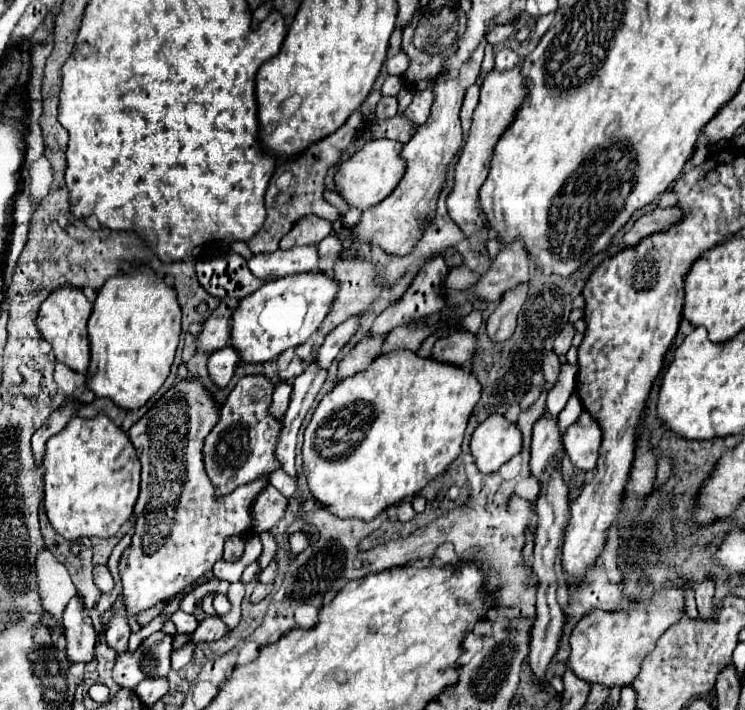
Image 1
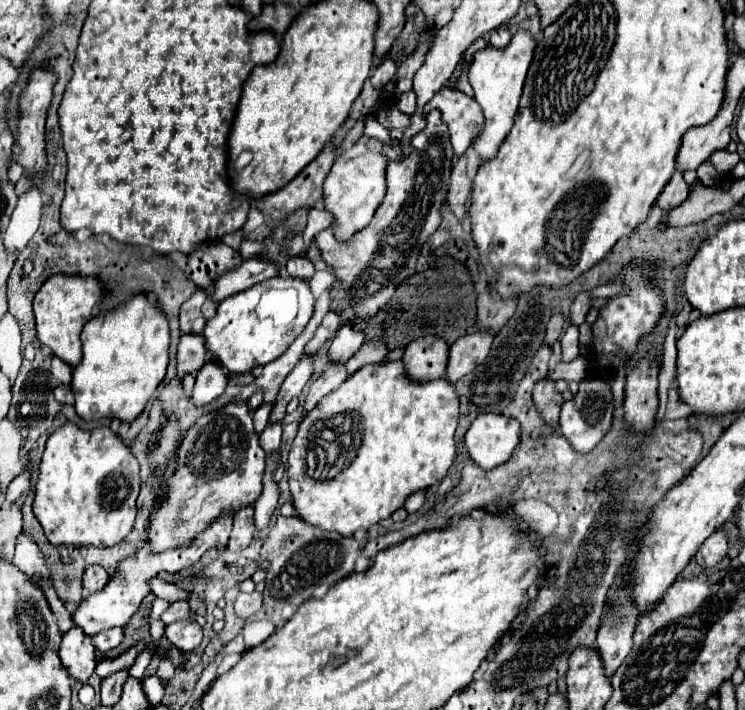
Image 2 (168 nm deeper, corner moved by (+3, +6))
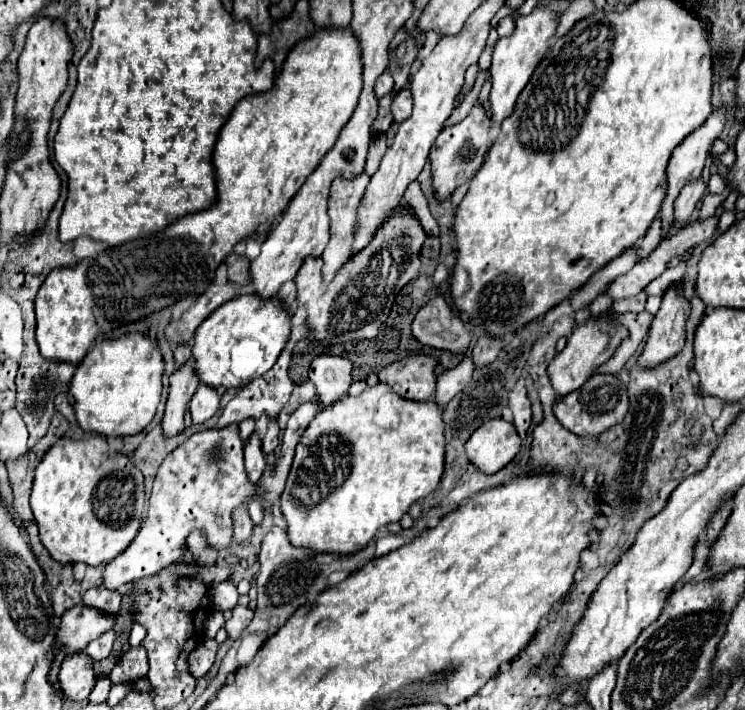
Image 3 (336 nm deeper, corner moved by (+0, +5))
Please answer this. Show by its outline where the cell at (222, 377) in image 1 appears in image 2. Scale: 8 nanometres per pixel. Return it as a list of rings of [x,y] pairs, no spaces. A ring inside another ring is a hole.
[[[208,362],[198,374],[196,374],[196,384],[194,384],[194,392],[192,392],[192,400],[194,404],[206,406],[212,400],[216,400],[224,388],[228,384],[228,378],[224,374],[222,368],[218,368],[216,362]]]

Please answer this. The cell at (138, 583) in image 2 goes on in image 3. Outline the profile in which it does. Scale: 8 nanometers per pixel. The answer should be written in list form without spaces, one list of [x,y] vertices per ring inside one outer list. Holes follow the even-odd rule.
[[[75,605],[61,617],[57,647],[65,645],[67,653],[85,651],[85,647],[107,629],[113,629],[119,615],[111,615],[87,605]]]

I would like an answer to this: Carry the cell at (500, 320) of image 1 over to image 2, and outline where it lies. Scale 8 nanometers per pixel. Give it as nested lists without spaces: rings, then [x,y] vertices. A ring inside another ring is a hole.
[[[476,332],[464,338],[458,338],[450,346],[450,358],[446,366],[446,378],[450,384],[456,384],[462,376],[472,372],[490,352],[494,336],[488,332]]]

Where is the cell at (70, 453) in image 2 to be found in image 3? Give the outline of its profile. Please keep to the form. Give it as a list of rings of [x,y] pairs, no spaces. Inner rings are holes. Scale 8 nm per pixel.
[[[91,435],[89,439],[61,437],[45,453],[43,461],[35,471],[35,483],[31,493],[33,517],[39,525],[41,543],[59,563],[83,561],[87,565],[99,565],[111,561],[113,557],[117,557],[117,553],[123,553],[141,527],[143,503],[143,473],[123,453],[117,453],[117,461],[113,461],[103,435]]]

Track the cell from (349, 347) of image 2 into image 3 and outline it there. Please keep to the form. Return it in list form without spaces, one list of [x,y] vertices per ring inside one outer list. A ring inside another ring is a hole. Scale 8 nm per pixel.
[[[317,355],[309,369],[309,379],[317,387],[321,407],[341,399],[351,385],[353,363],[341,355]]]

